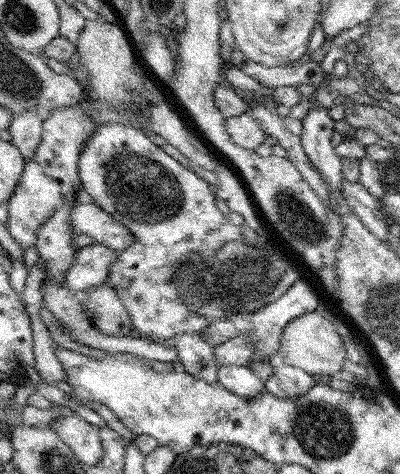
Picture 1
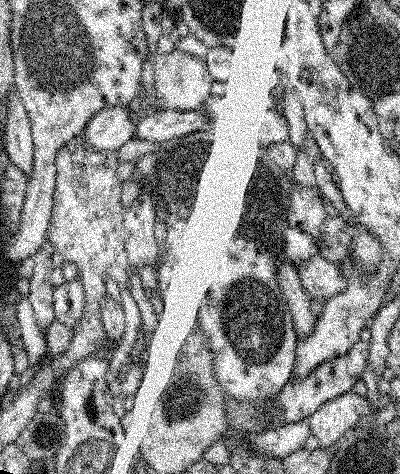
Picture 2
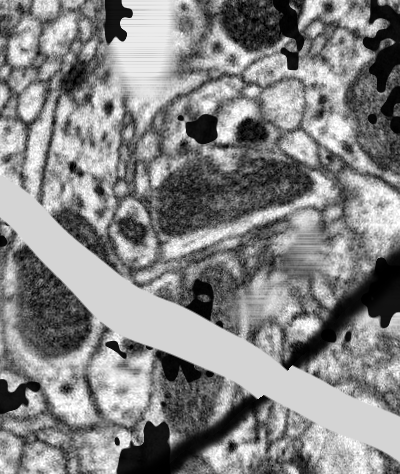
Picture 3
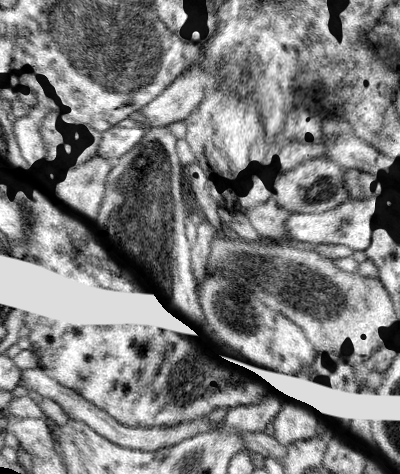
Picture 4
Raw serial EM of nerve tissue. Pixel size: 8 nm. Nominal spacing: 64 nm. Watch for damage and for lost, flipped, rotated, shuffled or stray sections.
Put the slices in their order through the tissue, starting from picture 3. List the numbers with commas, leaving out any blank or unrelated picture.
3, 4, 2, 1

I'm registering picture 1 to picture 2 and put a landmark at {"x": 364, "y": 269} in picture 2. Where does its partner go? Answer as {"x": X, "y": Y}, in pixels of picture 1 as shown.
{"x": 71, "y": 306}

